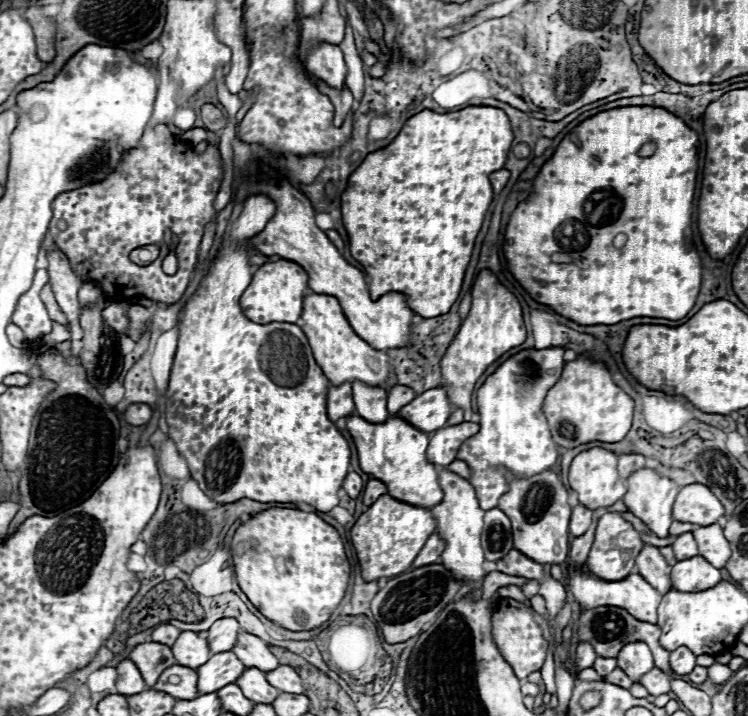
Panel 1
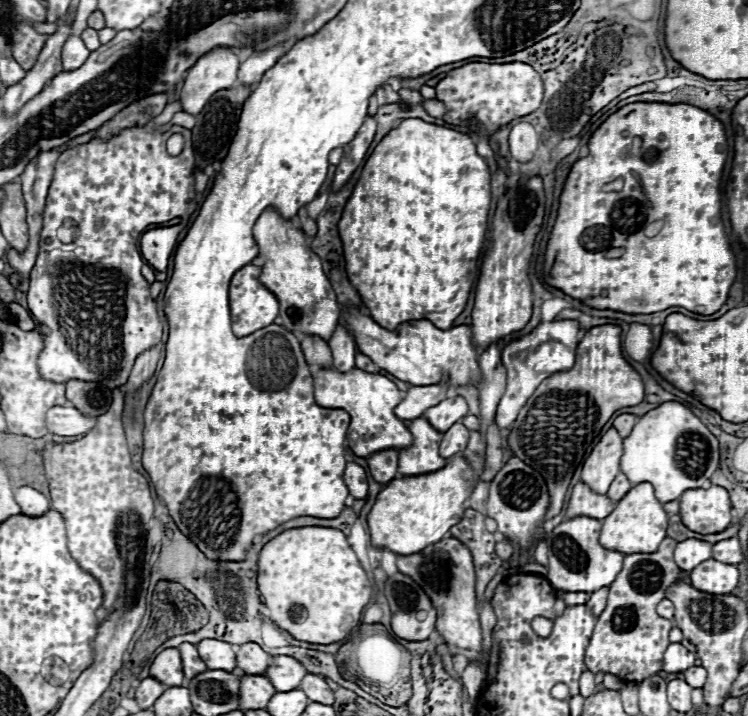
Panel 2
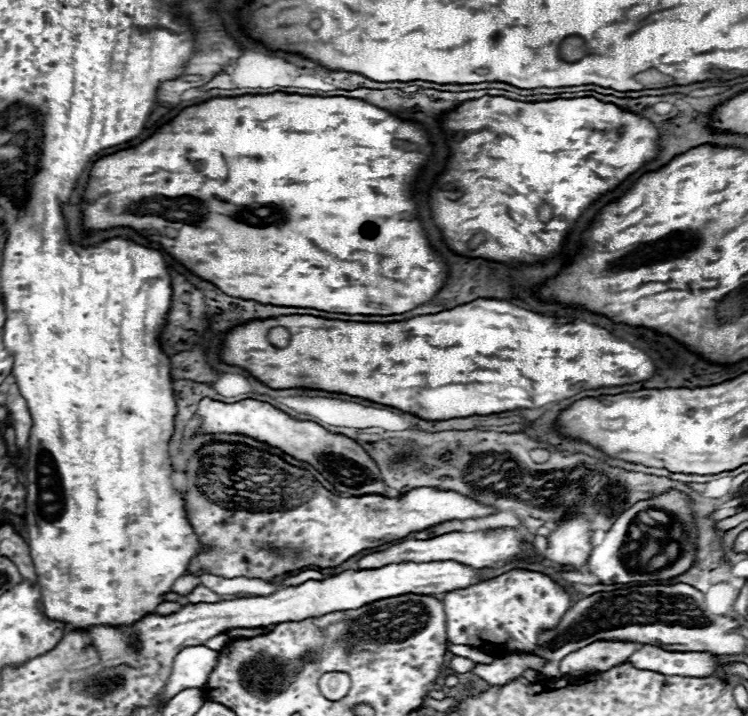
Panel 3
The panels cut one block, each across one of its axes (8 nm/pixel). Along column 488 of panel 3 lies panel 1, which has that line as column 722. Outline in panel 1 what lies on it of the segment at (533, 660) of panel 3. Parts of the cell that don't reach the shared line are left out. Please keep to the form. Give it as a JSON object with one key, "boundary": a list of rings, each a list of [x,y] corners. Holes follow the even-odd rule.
{"boundary":[[[714,662],[714,664],[708,668],[708,678],[710,678],[712,684],[724,684],[730,676],[732,676],[732,670],[730,670],[726,664]]]}

